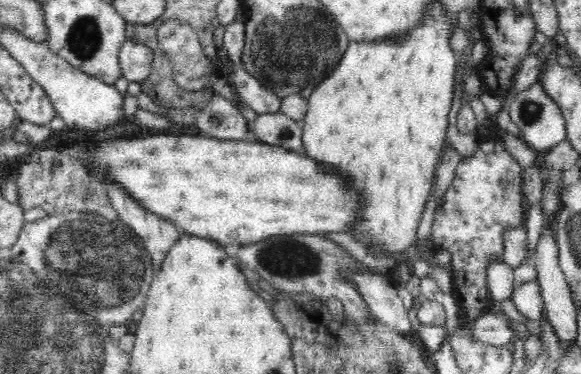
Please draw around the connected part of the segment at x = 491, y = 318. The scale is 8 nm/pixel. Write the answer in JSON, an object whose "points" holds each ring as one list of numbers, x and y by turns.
{"points":[[500,311,484,314,474,322,474,335,477,339,494,346,511,346,515,340,512,320]]}

